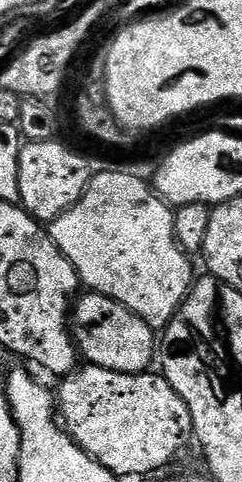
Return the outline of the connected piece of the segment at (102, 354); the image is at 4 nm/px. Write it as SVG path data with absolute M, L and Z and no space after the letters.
M100 295L78 296L71 306L71 332L77 352L90 365L113 369L116 373L143 373L154 364L154 330L130 313L126 305L118 305L109 297Z

